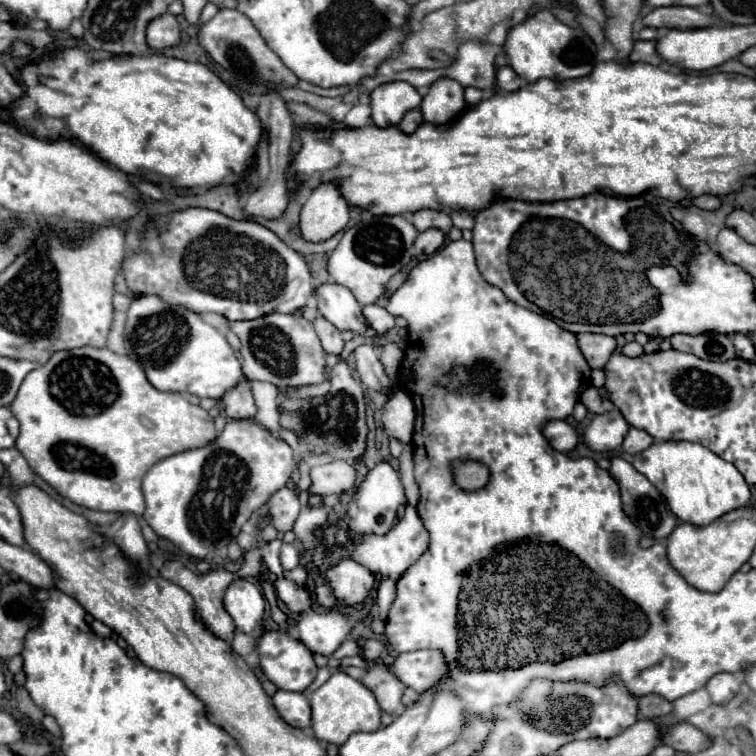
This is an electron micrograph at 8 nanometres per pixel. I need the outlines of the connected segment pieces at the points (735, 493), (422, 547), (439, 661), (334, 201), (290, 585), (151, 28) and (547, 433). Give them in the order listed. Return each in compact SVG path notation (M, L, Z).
M656 441L652 447L634 455L632 465L648 477L666 497L670 509L684 523L708 525L728 511L740 509L750 501L750 487L742 473L710 449L692 441Z
M406 507L406 515L386 533L386 535L362 535L362 539L352 543L352 559L360 565L364 565L368 571L380 577L390 577L394 581L400 579L400 575L416 563L416 559L428 549L428 531L424 531L424 525L420 523L420 517L414 507Z
M412 651L400 653L388 669L408 687L418 693L424 693L428 687L434 687L444 677L444 657L440 651Z
M320 183L304 201L300 231L306 241L330 239L348 225L350 207L334 183Z
M278 577L274 581L274 587L276 587L276 593L278 593L278 599L294 613L302 613L310 607L310 593L296 585L294 581L286 579L286 577Z
M166 13L160 19L154 19L148 25L146 37L148 37L148 45L156 51L166 49L166 47L176 47L180 43L180 27L178 27L176 17Z
M548 421L544 427L542 427L542 433L544 437L548 439L548 443L556 449L556 451L562 451L562 453L568 453L576 447L576 431L566 423L566 421Z

